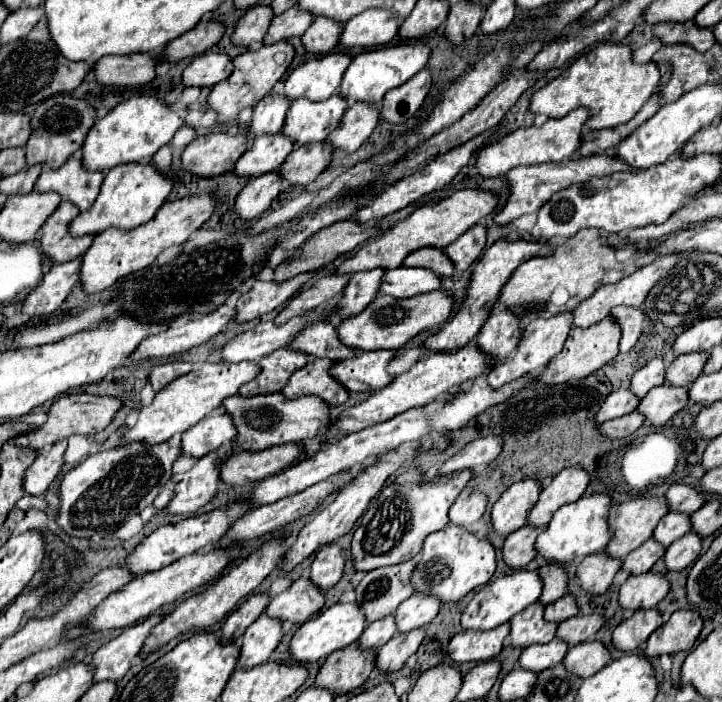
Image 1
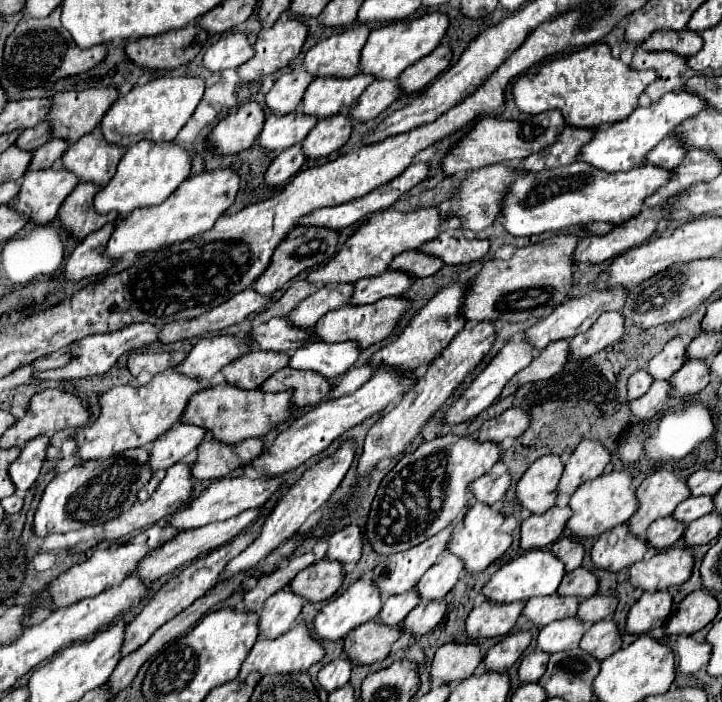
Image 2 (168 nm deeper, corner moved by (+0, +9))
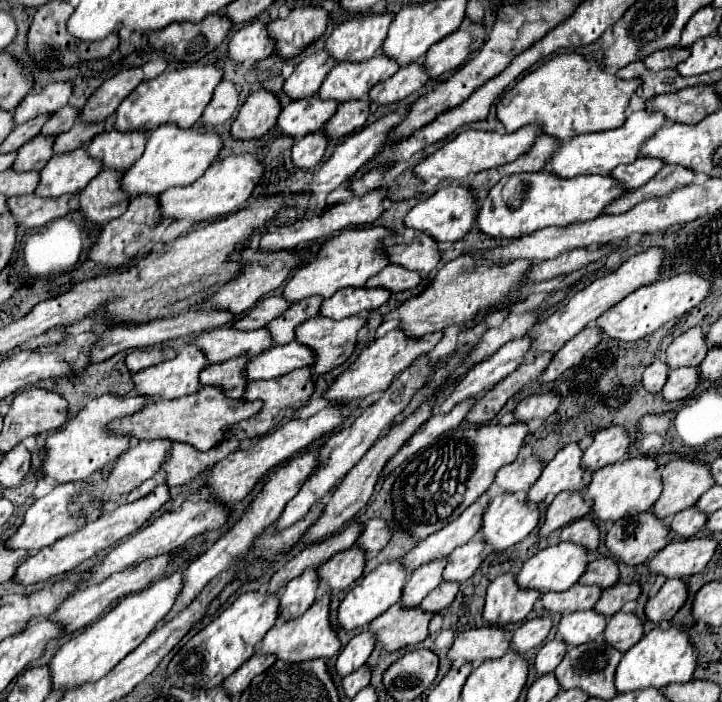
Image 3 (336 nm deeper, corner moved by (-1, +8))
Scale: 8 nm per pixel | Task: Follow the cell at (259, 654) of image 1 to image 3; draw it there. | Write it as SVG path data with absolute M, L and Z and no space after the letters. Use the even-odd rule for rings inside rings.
M308 568L304 570L298 578L290 580L284 592L280 594L280 618L278 624L298 618L312 606L316 600L316 590L320 584L320 578L316 576L318 568Z

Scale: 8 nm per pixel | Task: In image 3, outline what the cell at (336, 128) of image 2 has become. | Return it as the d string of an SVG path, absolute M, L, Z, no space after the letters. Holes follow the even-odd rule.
M350 100L348 104L340 104L332 120L326 124L324 132L330 140L340 140L350 132L362 128L370 114L370 100Z

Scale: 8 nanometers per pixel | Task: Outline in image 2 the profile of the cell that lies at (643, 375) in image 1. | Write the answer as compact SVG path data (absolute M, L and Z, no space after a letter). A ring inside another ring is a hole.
M673 337L671 341L667 341L663 351L659 351L649 361L647 373L659 381L669 379L683 363L685 363L685 343L681 341L681 337Z

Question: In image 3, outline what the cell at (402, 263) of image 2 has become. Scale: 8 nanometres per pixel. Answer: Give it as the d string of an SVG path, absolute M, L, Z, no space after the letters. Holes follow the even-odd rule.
M388 264L376 276L372 276L364 288L386 288L390 292L400 292L400 290L418 286L420 280L422 280L420 272L412 272L412 270L400 268L396 264Z

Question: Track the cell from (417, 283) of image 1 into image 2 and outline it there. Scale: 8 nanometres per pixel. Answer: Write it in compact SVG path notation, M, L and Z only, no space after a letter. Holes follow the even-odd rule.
M385 271L383 275L375 275L375 277L365 277L359 279L355 283L355 295L351 299L351 303L355 305L365 305L365 303L375 303L381 297L397 297L403 295L405 291L411 289L411 285L417 281L417 277L413 277L407 271Z

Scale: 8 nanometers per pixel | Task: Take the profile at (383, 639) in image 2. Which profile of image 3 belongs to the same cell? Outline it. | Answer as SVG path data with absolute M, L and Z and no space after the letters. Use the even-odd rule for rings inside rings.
M396 602L382 616L372 620L368 628L376 632L376 640L384 650L394 652L422 642L428 636L428 624L434 616L436 612L426 612L420 606L404 608L400 602Z

